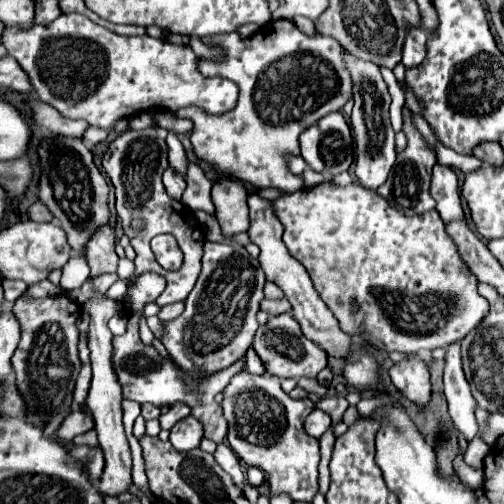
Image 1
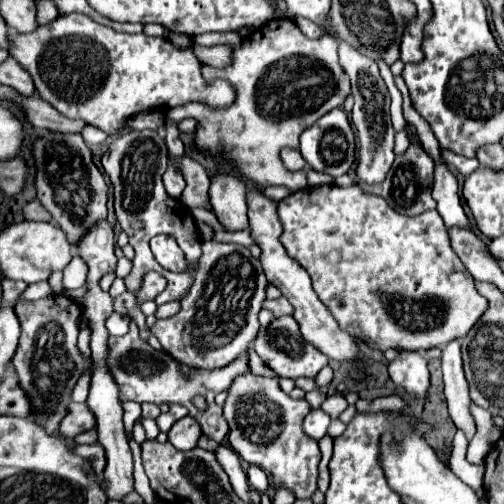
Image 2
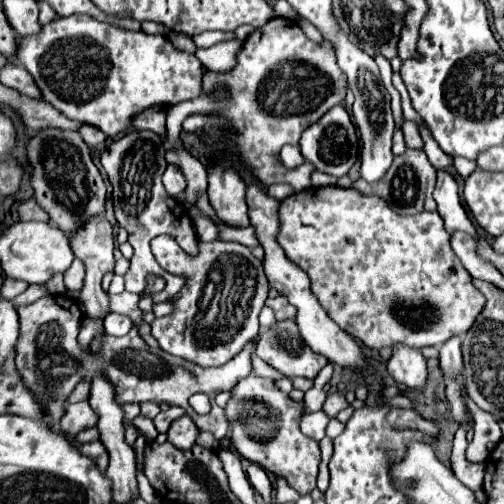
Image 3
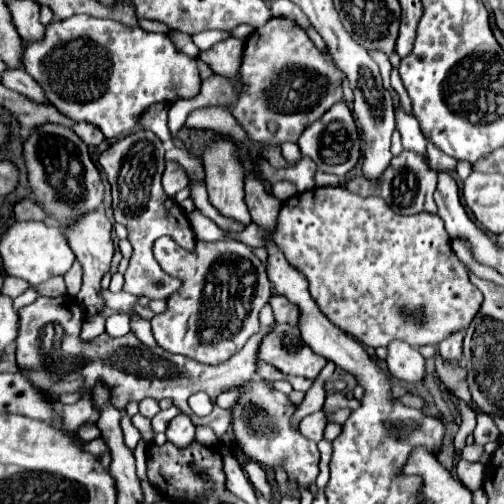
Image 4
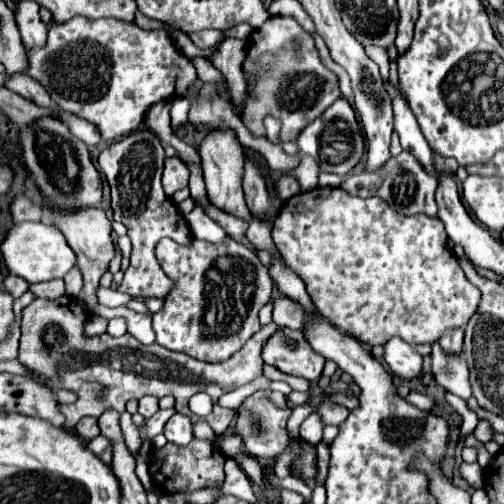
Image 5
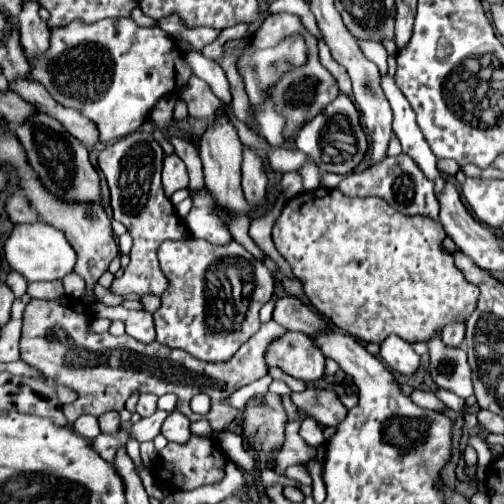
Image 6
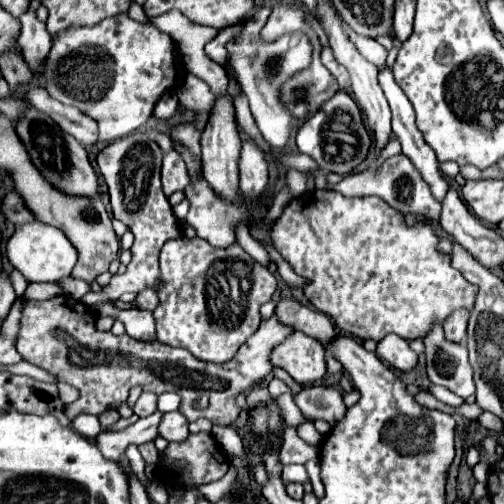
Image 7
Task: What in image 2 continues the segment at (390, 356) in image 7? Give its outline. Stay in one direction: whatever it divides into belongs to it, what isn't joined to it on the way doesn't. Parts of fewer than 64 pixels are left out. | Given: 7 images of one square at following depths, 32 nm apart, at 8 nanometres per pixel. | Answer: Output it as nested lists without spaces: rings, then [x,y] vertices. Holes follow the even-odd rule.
[[[398,350],[398,356],[388,364],[388,374],[394,384],[398,384],[406,394],[424,398],[430,386],[430,374],[426,368],[426,358],[420,352]]]

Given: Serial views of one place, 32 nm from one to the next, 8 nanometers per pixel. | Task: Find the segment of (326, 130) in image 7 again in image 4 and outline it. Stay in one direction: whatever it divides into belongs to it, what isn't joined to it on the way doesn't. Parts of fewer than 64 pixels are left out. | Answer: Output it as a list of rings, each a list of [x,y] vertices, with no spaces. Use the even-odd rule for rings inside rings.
[[[342,100],[340,104],[334,104],[328,112],[324,112],[324,116],[316,122],[312,122],[298,138],[298,148],[304,156],[310,156],[318,170],[328,172],[328,174],[336,174],[336,176],[346,176],[360,160],[362,156],[362,140],[352,116],[352,110],[348,108],[348,104]]]

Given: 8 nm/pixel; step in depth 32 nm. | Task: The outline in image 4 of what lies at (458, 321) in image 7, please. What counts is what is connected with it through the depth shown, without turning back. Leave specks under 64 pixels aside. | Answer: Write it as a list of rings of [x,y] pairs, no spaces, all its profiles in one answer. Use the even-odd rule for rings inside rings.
[[[454,332],[452,336],[444,338],[440,344],[440,354],[444,356],[444,360],[452,360],[458,362],[462,358],[462,332]]]

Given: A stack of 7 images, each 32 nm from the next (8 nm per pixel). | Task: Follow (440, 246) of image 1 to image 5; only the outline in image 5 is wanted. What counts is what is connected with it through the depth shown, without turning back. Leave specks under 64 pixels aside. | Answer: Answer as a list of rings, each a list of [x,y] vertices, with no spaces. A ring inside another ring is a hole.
[[[340,188],[300,192],[284,202],[272,228],[272,240],[284,262],[304,280],[320,316],[364,344],[384,344],[392,336],[408,344],[432,344],[446,328],[466,326],[480,302],[480,290],[470,284],[456,256],[446,246],[444,224],[424,214],[404,216],[380,198],[350,196]]]

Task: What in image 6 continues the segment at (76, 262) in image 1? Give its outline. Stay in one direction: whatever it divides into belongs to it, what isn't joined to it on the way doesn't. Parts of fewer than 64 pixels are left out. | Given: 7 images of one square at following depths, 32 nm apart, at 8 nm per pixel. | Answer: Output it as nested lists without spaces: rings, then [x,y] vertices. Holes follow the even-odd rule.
[[[70,272],[68,276],[64,276],[62,278],[62,284],[64,284],[66,296],[72,296],[72,298],[80,298],[86,292],[84,280],[78,274],[74,274],[74,272]]]

